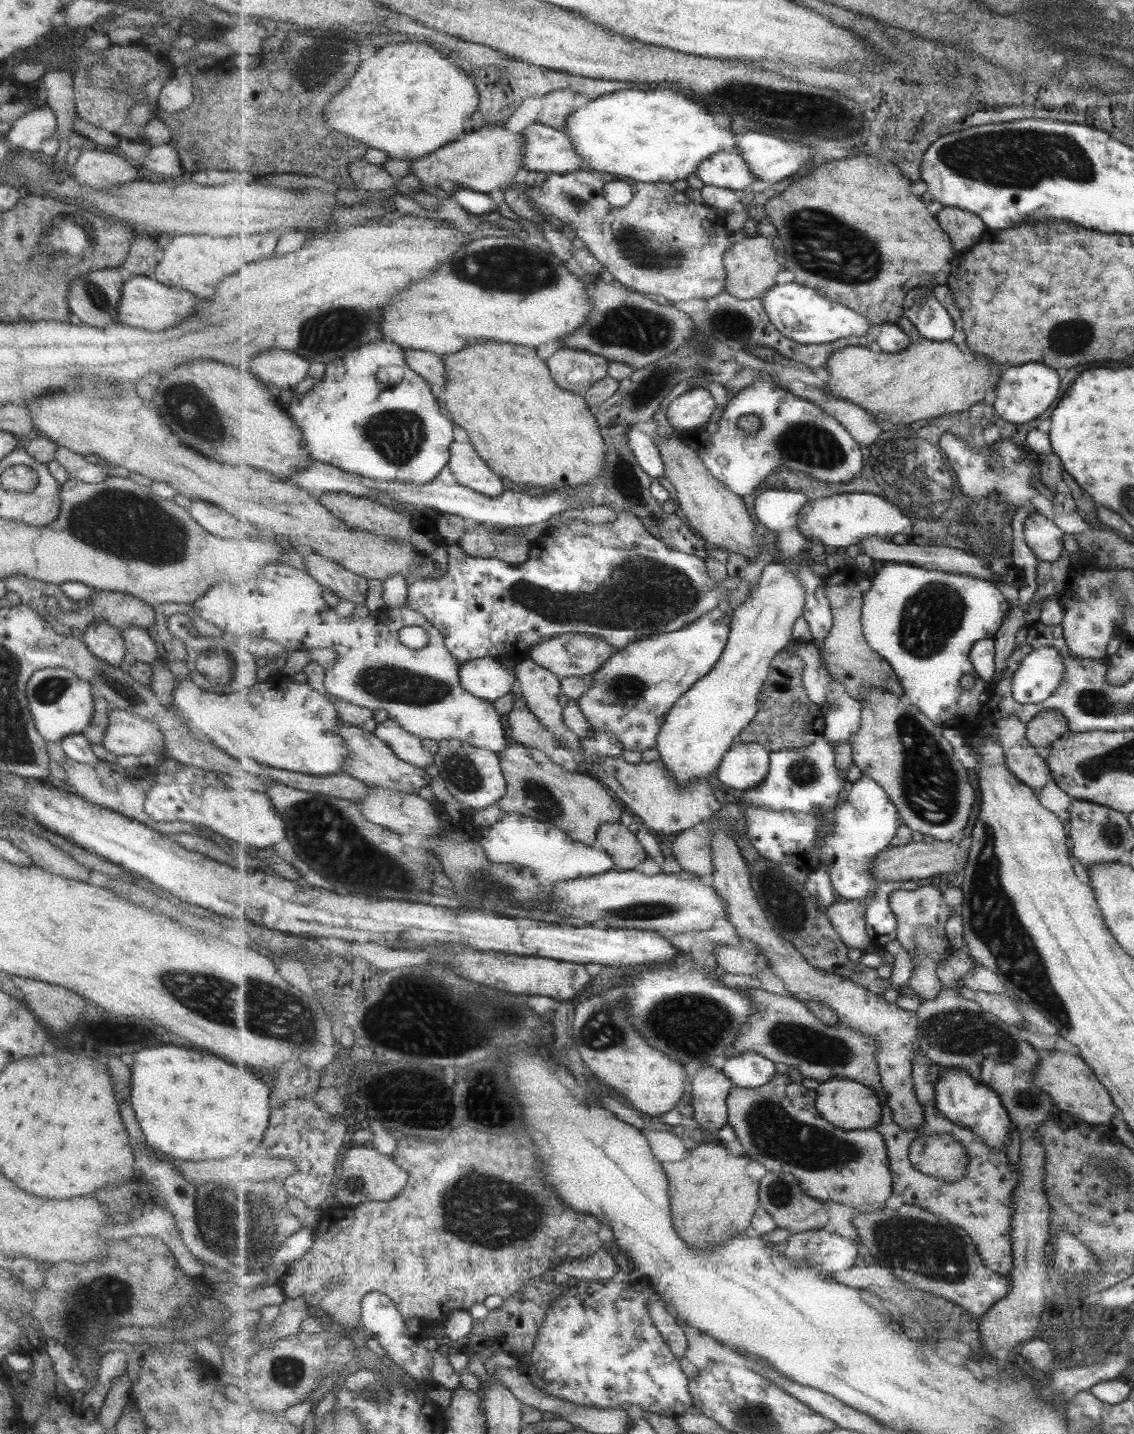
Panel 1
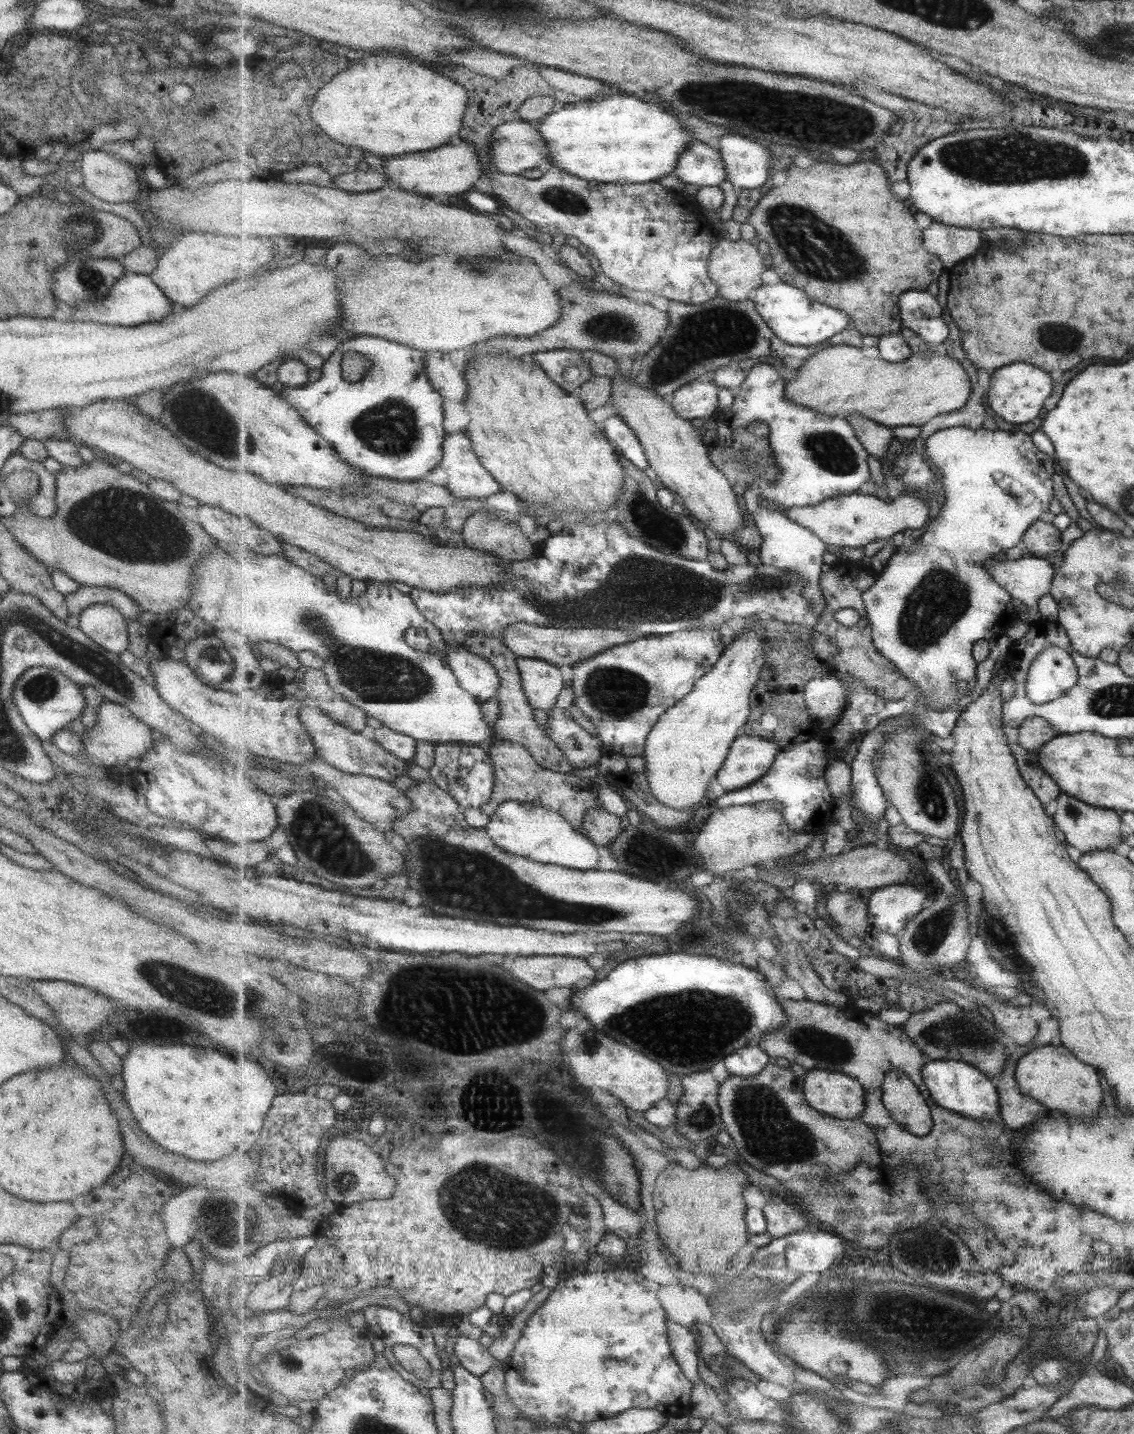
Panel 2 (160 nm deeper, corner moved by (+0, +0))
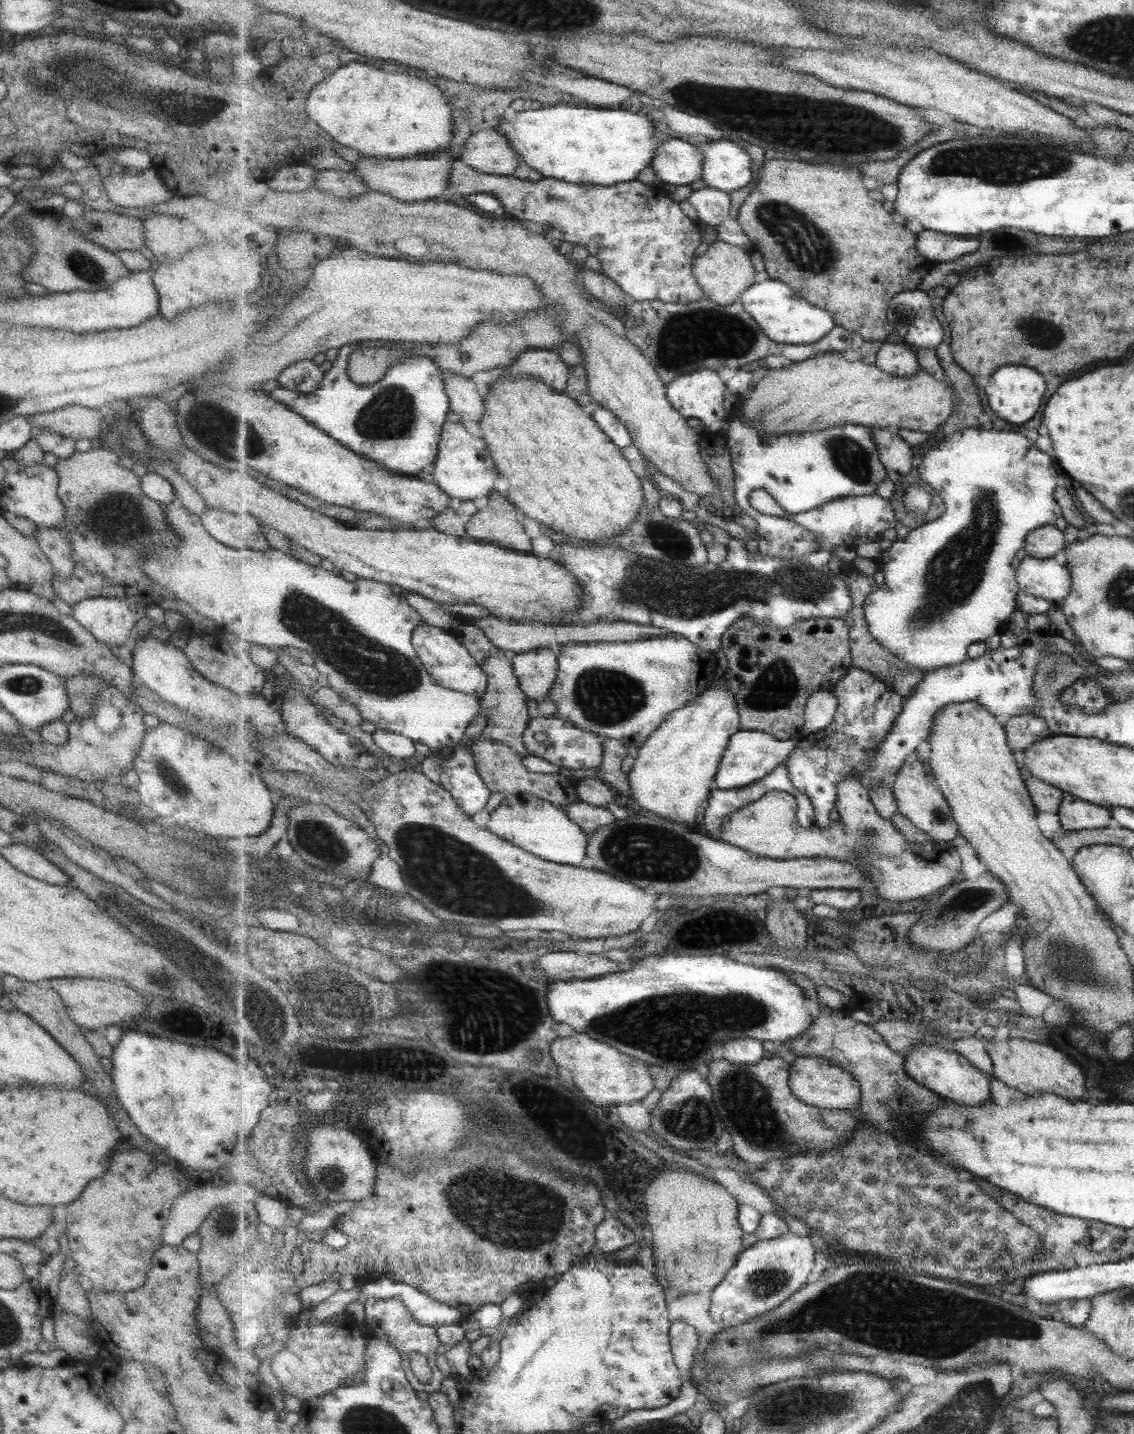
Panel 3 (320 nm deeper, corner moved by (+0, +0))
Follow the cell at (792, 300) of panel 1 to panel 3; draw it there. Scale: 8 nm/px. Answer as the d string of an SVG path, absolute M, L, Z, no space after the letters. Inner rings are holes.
M765 279L755 283L740 296L745 310L760 324L765 334L781 344L813 344L825 338L837 326L828 309L819 308L805 297L799 296L791 285L784 281Z

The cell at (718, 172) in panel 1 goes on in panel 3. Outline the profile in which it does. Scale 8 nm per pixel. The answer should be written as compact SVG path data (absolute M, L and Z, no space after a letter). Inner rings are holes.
M663 137L660 146L656 148L651 168L662 183L667 182L673 186L685 186L685 184L689 185L696 180L701 180L704 169L702 145L695 145L691 140L683 141L675 137Z

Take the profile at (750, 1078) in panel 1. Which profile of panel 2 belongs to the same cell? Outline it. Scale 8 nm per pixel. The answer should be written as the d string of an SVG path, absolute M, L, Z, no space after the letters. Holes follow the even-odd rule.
M748 1046L736 1050L724 1060L731 1075L752 1077L759 1074L768 1064L770 1054L760 1046Z

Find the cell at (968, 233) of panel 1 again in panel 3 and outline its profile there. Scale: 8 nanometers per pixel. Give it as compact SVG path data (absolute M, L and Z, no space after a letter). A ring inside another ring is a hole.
M924 229L919 233L916 247L935 265L967 258L979 250L981 242L973 236L957 236Z

